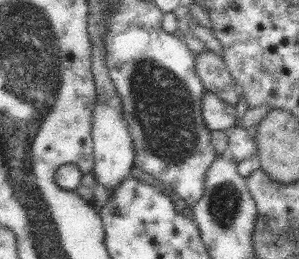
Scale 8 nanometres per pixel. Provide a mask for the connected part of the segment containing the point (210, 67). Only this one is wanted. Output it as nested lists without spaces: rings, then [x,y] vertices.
[[[208,49],[197,56],[198,70],[208,91],[220,95],[230,104],[237,105],[244,91],[239,87],[225,57]]]

